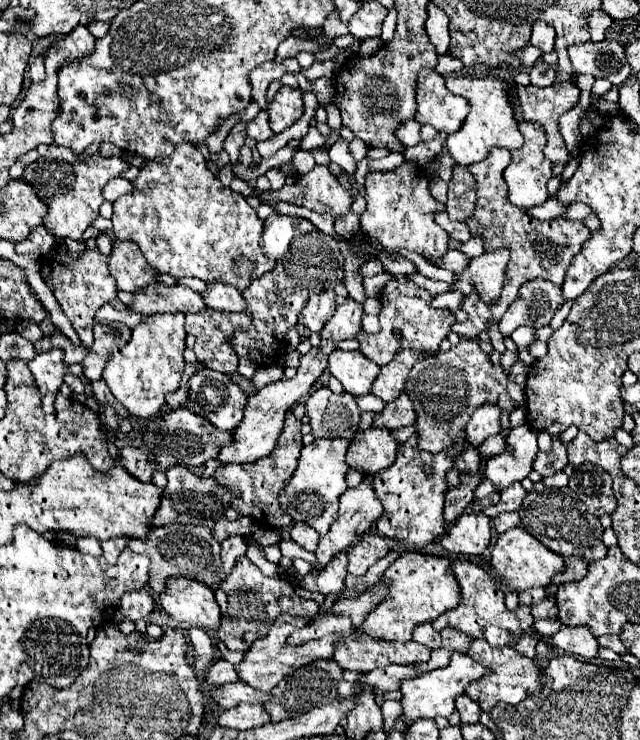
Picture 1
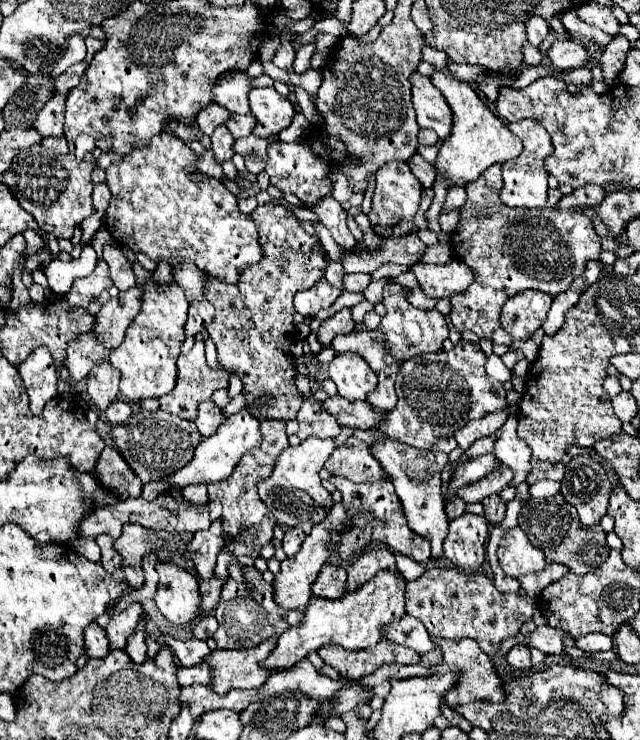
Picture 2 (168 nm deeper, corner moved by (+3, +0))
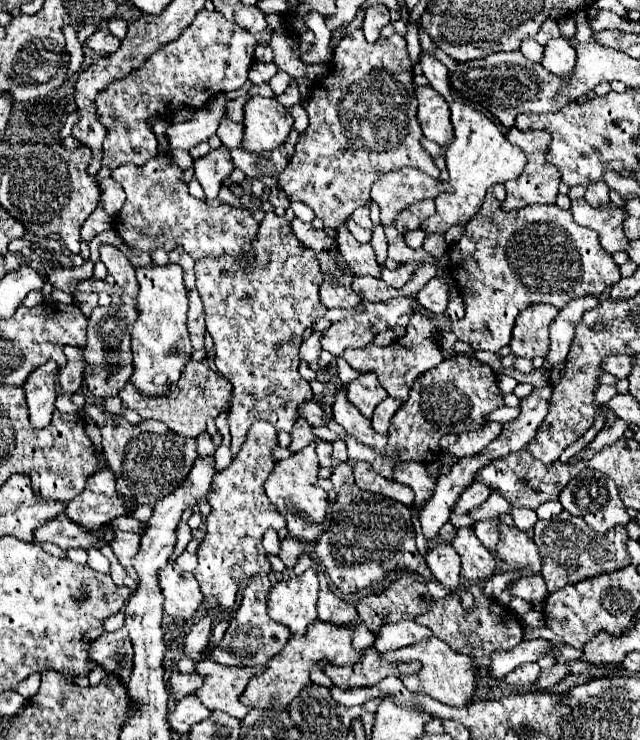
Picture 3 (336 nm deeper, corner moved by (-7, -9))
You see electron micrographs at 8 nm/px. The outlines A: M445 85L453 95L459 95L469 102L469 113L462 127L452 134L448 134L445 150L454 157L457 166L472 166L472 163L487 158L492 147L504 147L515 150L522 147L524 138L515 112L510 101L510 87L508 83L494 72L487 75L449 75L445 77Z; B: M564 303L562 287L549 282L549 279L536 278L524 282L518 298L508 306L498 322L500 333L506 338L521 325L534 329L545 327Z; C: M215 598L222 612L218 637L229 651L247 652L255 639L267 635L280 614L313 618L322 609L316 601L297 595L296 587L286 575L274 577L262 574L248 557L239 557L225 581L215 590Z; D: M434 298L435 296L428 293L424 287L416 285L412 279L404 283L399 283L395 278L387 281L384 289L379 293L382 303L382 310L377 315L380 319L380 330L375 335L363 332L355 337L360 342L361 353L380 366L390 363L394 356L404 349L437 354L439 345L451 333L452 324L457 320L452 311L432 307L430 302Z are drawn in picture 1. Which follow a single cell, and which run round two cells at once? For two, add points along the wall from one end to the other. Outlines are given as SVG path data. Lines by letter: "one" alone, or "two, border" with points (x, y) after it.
A: one
B: one
C: one
D: one

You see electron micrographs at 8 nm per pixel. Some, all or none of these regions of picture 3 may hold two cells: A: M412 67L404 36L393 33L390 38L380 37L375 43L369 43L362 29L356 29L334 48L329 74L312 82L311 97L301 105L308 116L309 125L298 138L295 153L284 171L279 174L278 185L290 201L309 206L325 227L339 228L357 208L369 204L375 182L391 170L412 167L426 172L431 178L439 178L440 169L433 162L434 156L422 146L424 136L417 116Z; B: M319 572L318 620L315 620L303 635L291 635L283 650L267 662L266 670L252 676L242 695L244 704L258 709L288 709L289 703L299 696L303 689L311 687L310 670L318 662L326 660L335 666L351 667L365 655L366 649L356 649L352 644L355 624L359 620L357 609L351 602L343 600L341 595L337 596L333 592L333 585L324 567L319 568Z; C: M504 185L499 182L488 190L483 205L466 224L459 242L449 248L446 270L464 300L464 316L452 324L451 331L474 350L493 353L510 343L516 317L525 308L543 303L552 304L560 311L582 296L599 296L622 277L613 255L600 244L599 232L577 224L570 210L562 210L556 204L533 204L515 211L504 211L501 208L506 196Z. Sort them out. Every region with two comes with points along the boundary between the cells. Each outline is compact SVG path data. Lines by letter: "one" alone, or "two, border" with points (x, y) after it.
A: one
B: two, border (318, 619), (329, 620), (338, 624), (354, 624)
C: one

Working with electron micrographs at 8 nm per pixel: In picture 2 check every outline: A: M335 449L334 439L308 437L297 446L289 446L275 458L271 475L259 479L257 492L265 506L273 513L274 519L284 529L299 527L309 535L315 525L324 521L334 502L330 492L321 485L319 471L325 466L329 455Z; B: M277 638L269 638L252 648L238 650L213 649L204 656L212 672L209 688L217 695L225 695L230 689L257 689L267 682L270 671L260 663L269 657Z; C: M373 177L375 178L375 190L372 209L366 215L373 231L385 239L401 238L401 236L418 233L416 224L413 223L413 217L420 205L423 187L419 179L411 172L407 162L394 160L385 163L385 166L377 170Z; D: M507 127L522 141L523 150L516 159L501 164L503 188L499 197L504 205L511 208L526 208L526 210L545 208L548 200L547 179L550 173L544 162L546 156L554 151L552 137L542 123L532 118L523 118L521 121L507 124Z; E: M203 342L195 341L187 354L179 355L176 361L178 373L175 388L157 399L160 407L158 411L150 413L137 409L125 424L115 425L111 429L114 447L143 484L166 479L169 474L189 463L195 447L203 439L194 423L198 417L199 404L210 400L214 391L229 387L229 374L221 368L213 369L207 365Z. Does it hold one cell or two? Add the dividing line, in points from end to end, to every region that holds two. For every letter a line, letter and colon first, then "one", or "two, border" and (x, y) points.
A: one
B: one
C: one
D: one
E: two, border (160, 409), (177, 415), (193, 421)

